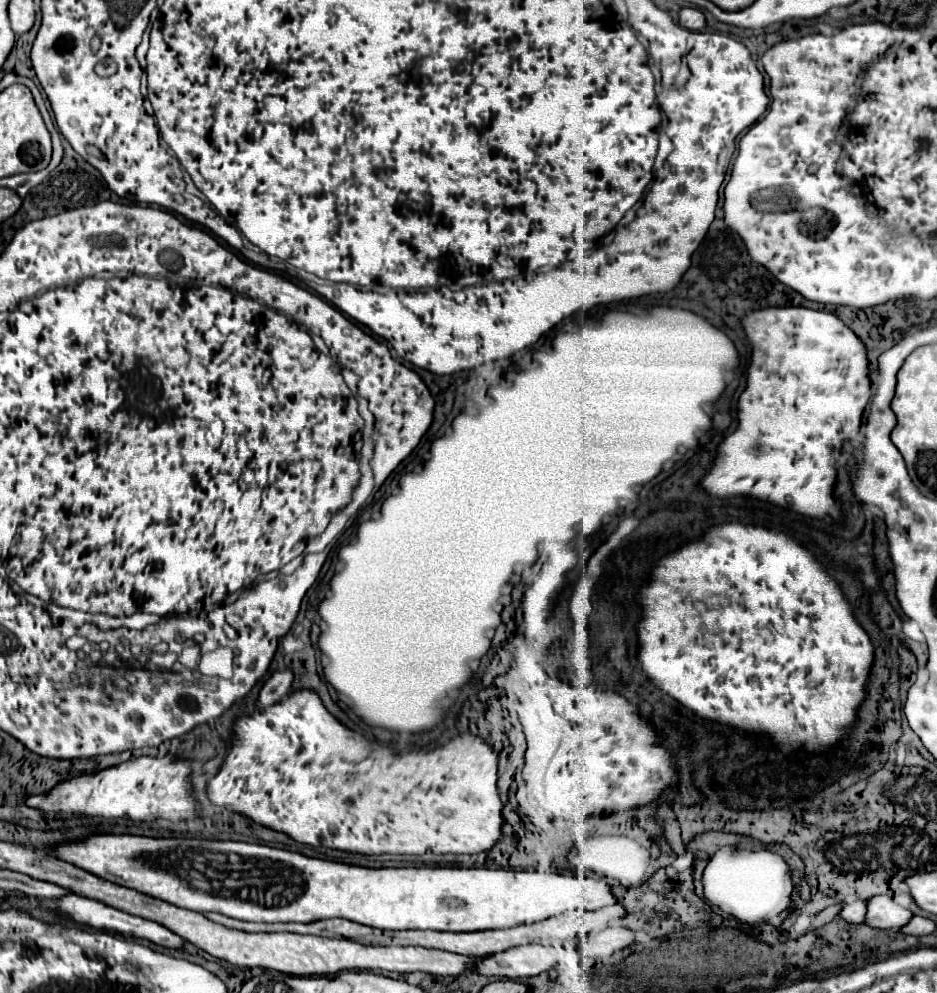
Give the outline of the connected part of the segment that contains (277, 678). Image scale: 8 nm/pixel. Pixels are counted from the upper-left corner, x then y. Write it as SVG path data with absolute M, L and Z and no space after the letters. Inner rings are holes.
M283 668L273 672L273 676L265 682L265 686L259 692L259 704L261 706L271 706L275 702L279 702L281 698L285 698L291 690L293 684L293 670L291 668Z

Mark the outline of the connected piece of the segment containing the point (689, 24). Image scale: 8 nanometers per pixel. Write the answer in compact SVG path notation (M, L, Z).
M683 8L679 22L681 22L681 26L685 26L689 30L703 30L705 16L697 8Z

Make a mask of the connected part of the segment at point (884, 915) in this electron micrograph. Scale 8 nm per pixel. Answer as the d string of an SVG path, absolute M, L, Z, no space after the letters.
M875 896L867 902L867 920L865 924L881 930L901 930L913 918L911 910L899 906L891 896Z

